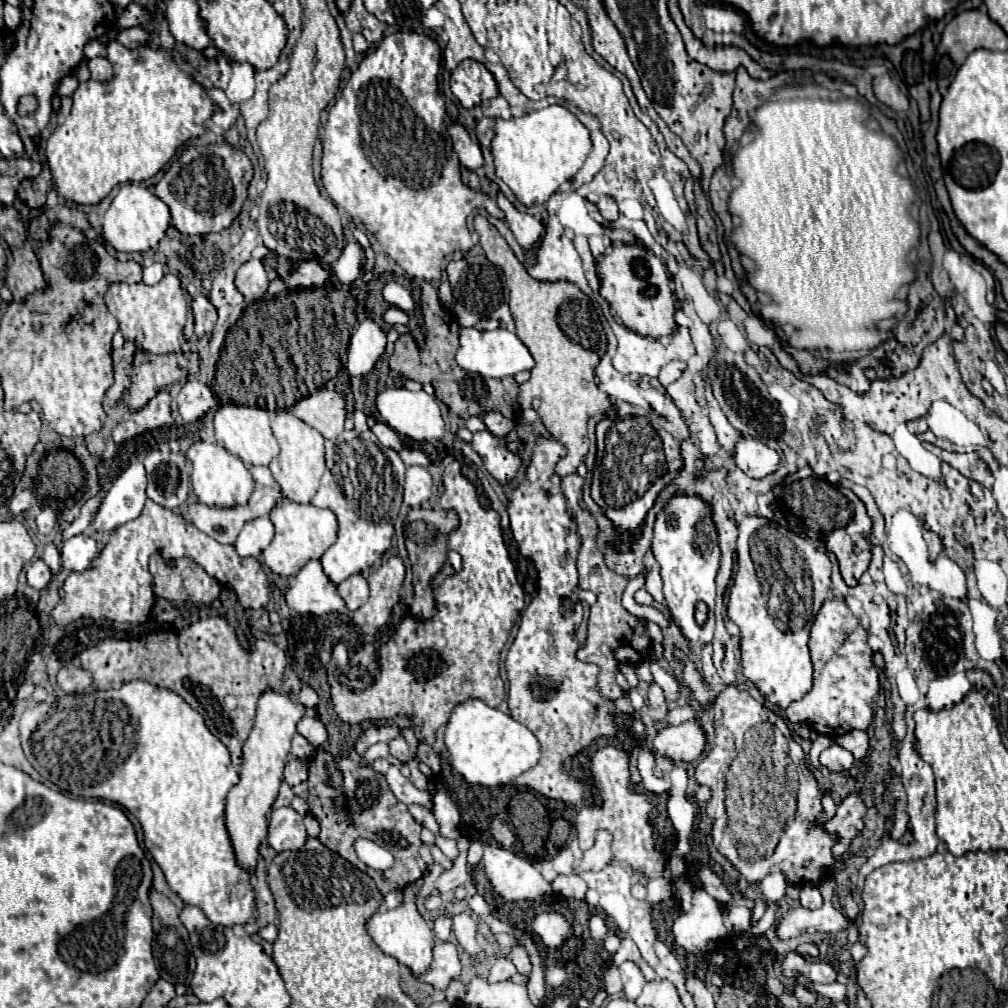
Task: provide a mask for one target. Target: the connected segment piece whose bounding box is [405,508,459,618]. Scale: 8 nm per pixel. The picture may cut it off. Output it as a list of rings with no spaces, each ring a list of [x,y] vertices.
[[[419,508],[419,516],[413,518],[413,510],[405,522],[405,546],[409,552],[409,560],[413,566],[413,604],[411,612],[417,618],[431,618],[435,614],[435,602],[431,598],[429,582],[431,576],[435,576],[441,566],[447,560],[447,534],[459,524],[455,512],[445,512],[445,510],[425,510]]]

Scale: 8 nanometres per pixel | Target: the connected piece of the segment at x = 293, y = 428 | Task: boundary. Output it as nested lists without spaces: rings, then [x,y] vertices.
[[[289,412],[275,414],[271,428],[273,428],[273,434],[275,434],[279,446],[281,446],[281,454],[275,460],[271,460],[271,464],[269,464],[271,474],[277,480],[277,484],[281,486],[283,494],[291,502],[307,504],[315,496],[315,492],[319,488],[319,480],[325,472],[325,452],[323,452],[325,440],[315,428],[307,426],[303,420],[295,418]]]

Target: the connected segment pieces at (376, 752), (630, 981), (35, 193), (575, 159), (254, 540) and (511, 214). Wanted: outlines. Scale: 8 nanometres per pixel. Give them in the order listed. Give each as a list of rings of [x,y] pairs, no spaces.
[[[377,742],[377,744],[369,746],[359,758],[361,758],[361,764],[363,764],[363,766],[369,766],[369,768],[371,768],[377,758],[387,758],[387,744]]]
[[[623,962],[617,966],[619,974],[621,974],[621,982],[623,982],[623,992],[627,996],[627,1000],[635,1000],[639,996],[639,990],[645,986],[645,978],[639,970],[637,962]]]
[[[43,164],[43,170],[37,178],[31,178],[31,180],[23,180],[19,184],[19,198],[29,206],[29,208],[35,208],[35,210],[41,210],[45,208],[45,200],[47,200],[47,194],[51,190],[51,184],[53,184],[53,178],[51,178],[51,172],[47,168],[47,164]]]
[[[557,104],[521,118],[495,120],[495,136],[491,140],[495,174],[527,208],[547,202],[563,182],[573,178],[583,166],[589,150],[591,138],[587,128],[567,108]]]
[[[255,518],[255,520],[247,522],[243,526],[243,530],[239,532],[239,536],[235,540],[235,550],[241,558],[247,558],[247,556],[259,558],[261,552],[269,546],[273,534],[275,532],[273,532],[269,518]]]
[[[499,194],[497,204],[505,212],[505,224],[515,234],[517,242],[521,244],[521,248],[525,252],[533,250],[539,244],[539,240],[541,240],[541,236],[545,232],[543,224],[539,220],[535,220],[533,216],[529,216],[529,214],[521,214],[503,194]]]

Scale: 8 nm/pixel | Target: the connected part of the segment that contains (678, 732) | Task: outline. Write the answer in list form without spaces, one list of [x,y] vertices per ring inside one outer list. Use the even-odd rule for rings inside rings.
[[[695,720],[681,726],[667,726],[651,740],[651,748],[657,756],[673,762],[693,762],[705,748],[705,734]]]

